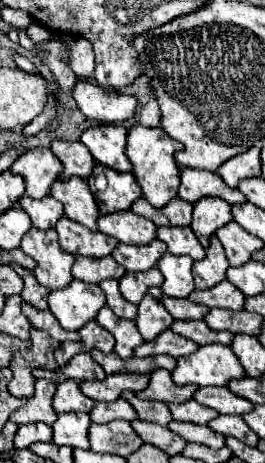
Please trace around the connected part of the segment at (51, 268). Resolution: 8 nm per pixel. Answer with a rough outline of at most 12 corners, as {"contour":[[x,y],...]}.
{"contour":[[32,227],[20,249],[38,263],[34,275],[50,291],[72,281],[74,257],[54,229]]}

